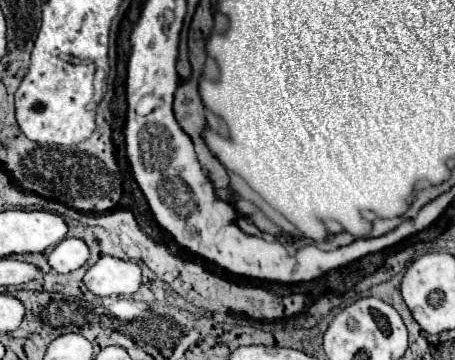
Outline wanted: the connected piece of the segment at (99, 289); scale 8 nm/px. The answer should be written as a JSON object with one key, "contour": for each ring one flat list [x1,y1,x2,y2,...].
{"contour":[[102,257,88,269,82,281,92,293,100,297,132,295,142,285,142,269,130,259]]}

